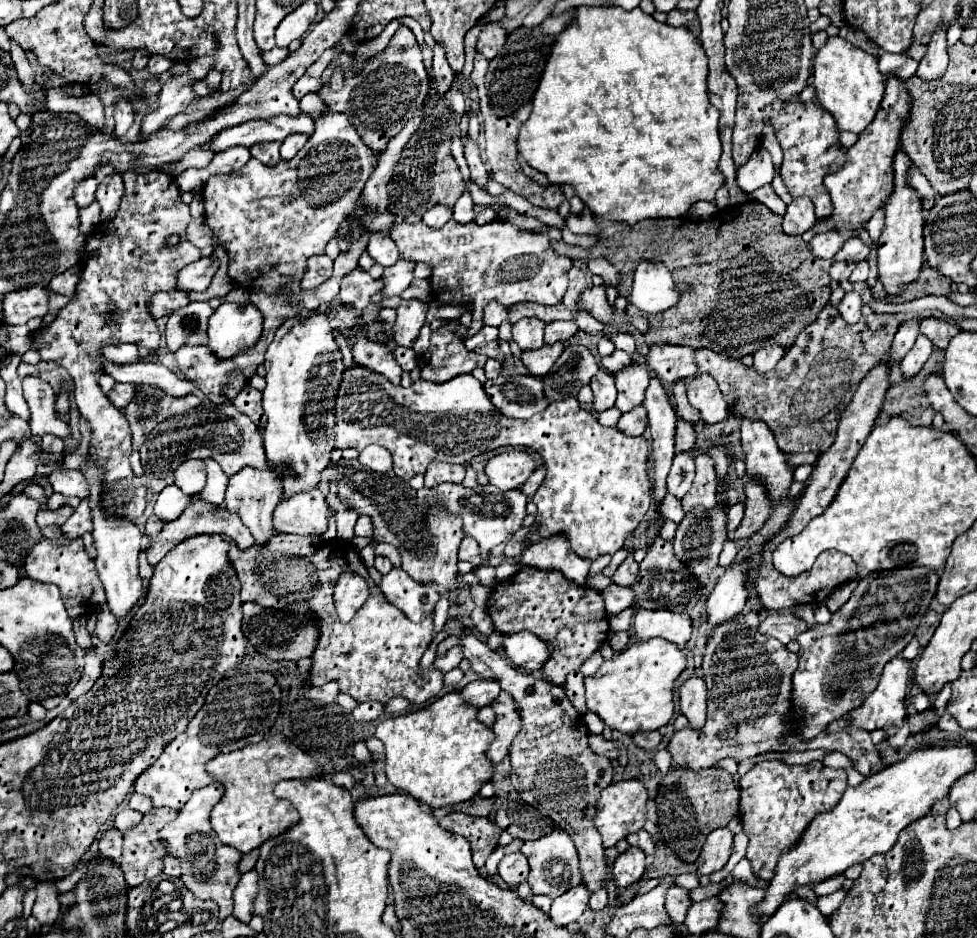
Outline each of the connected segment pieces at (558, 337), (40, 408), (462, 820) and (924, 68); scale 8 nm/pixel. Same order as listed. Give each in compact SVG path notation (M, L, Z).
M550 321L550 323L546 323L546 337L544 337L544 341L548 345L556 343L556 341L566 341L576 331L578 331L576 321Z
M26 375L22 379L22 387L24 387L24 397L32 411L30 417L32 433L34 435L54 433L66 441L68 449L72 449L74 441L70 439L68 425L64 423L64 419L58 419L58 415L54 413L54 389L38 375Z
M460 811L444 815L438 823L452 833L462 833L462 837L470 841L474 865L478 869L484 867L484 861L496 849L498 837L502 833L502 829L490 817L470 817Z
M942 23L940 29L934 31L934 35L930 37L930 43L926 45L928 51L924 55L924 59L920 61L920 67L918 67L918 77L930 81L934 77L940 77L944 71L946 71L946 65L948 65L948 43L946 43L946 29L948 25Z

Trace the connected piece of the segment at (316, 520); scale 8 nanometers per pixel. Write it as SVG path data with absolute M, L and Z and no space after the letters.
M320 489L294 493L290 497L282 497L276 509L272 511L272 527L276 533L324 533L328 525L326 511L328 505Z

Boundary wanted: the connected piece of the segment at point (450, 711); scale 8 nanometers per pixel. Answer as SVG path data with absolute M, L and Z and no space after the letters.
M458 691L446 693L424 709L384 719L376 727L374 737L386 747L388 781L430 809L456 805L474 797L494 773L484 755L494 733L476 719L476 707L462 703Z

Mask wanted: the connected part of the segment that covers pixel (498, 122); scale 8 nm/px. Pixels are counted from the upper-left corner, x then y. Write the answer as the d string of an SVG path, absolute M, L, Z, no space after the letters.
M480 55L474 57L474 71L472 71L472 83L477 90L478 97L480 98L480 113L482 119L484 119L484 135L486 140L486 159L488 159L488 165L492 169L492 179L502 183L504 187L508 187L510 191L530 199L532 205L538 205L538 207L544 207L544 209L558 209L560 203L566 199L562 195L562 191L558 189L558 185L548 185L548 187L542 187L538 183L534 183L530 177L526 177L522 173L522 167L518 163L518 151L516 151L516 139L518 139L518 131L520 131L520 125L528 119L530 115L530 105L522 105L522 109L518 109L518 113L514 113L514 117L494 117L494 113L490 113L490 105L488 105L488 95L486 95L486 89L484 89L484 75L488 71L488 61Z

